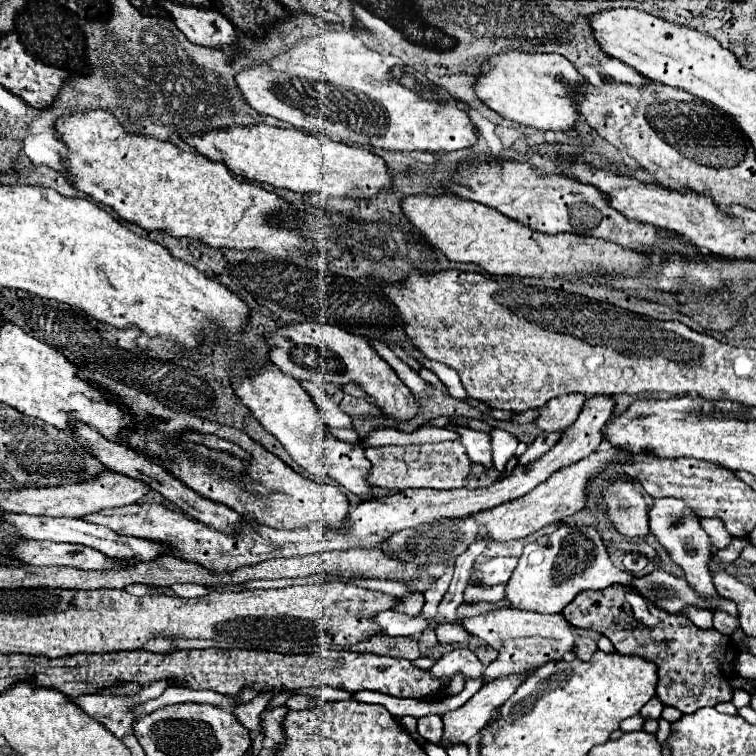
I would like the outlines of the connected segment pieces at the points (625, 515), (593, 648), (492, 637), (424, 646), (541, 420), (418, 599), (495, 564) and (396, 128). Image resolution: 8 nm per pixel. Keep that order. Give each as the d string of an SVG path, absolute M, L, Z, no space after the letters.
M617 480L603 490L603 502L609 520L627 538L643 538L649 532L647 506L641 492L631 484Z
M581 636L577 642L575 642L575 656L579 658L579 660L591 660L591 656L597 652L599 648L597 648L597 644L591 640L591 638L585 638L585 636Z
M497 608L497 612L487 612L485 616L471 616L461 624L469 634L481 638L499 652L499 658L485 668L485 680L495 680L499 676L523 672L523 668L543 666L549 660L563 660L567 652L573 652L575 628L567 622L567 618L561 612L545 616L521 612L515 608Z
M425 628L425 634L419 636L419 650L421 650L421 656L429 656L433 648L437 648L435 628Z
M565 394L559 398L549 400L549 404L543 404L541 408L537 408L537 418L535 418L535 426L539 426L541 430L545 428L561 428L561 432L565 432L569 428L569 424L573 424L573 420L577 420L581 408L583 408L585 396L583 394Z
M411 592L411 594L407 594L407 596L399 598L399 600L401 600L401 604L397 604L397 608L393 608L393 610L405 612L405 614L409 614L409 616L411 616L411 614L413 614L413 616L419 616L421 610L423 610L423 604L425 604L421 592Z
M491 558L475 564L475 568L481 572L481 584L485 586L505 584L511 572L515 570L515 566L517 566L517 558Z
M349 30L321 32L319 36L299 40L289 52L273 58L269 64L239 72L235 82L243 98L259 114L269 114L305 132L329 132L349 144L371 144L391 152L423 150L435 154L463 150L477 142L475 124L471 122L469 114L461 110L459 102L443 86L429 82L425 74L405 66L399 58L371 52L367 46L357 42L357 36L353 36Z

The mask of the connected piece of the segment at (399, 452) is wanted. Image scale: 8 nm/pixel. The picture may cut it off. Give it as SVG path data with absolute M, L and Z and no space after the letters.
M459 440L439 442L439 444L413 444L413 446L379 446L367 448L367 458L371 460L369 484L385 486L395 490L407 488L461 488L469 476L469 458Z

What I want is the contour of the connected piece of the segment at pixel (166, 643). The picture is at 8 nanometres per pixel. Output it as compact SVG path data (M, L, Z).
M155 638L155 640L147 642L143 648L145 648L145 650L151 650L151 652L163 652L163 654L175 650L175 648L171 646L171 638Z

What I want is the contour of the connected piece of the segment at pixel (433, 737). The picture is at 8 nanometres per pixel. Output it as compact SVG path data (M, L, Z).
M423 716L423 718L419 718L417 732L427 742L439 744L441 742L441 732L443 732L443 720L441 720L441 716Z

